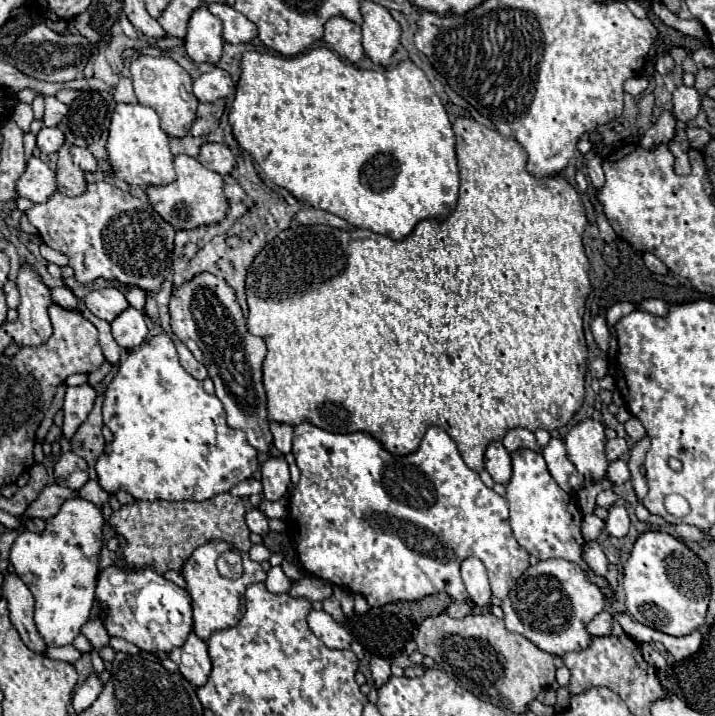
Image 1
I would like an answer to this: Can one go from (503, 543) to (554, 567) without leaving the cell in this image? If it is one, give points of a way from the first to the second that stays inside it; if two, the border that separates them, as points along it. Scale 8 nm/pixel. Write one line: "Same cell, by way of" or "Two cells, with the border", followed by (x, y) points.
Two cells, with the border (503, 601), (509, 595), (512, 585), (514, 585), (514, 583), (529, 569), (530, 566)

